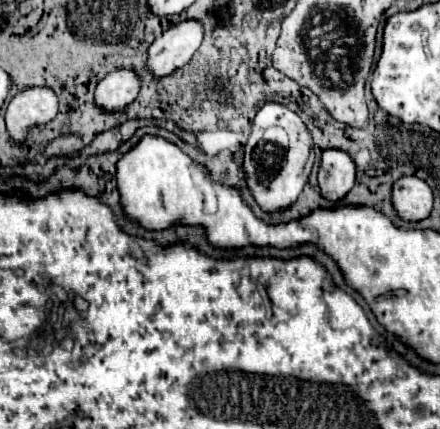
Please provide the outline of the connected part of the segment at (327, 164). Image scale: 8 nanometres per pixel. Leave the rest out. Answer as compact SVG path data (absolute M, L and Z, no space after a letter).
M326 148L322 152L320 172L318 172L318 186L320 194L332 202L344 198L348 190L354 186L356 166L348 152L340 148Z

